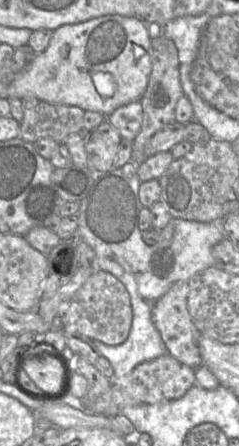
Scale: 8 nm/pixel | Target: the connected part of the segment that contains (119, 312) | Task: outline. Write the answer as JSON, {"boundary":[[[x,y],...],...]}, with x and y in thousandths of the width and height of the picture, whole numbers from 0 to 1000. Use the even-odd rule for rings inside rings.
{"boundary":[[[402,605],[310,659],[255,679],[243,713],[268,747],[335,747],[452,774],[498,774],[536,758],[556,717],[540,655],[477,617]]]}

